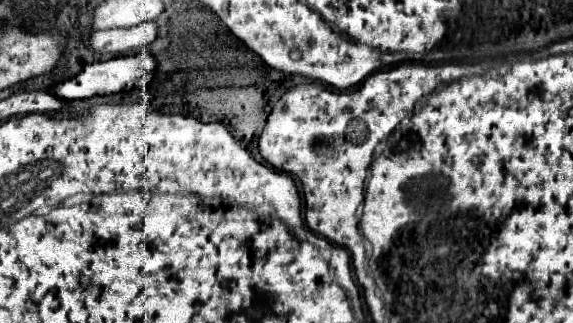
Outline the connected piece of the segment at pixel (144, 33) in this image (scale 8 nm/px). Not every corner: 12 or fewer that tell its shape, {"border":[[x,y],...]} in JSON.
{"border":[[157,22],[97,30],[91,48],[129,54],[157,38]]}

